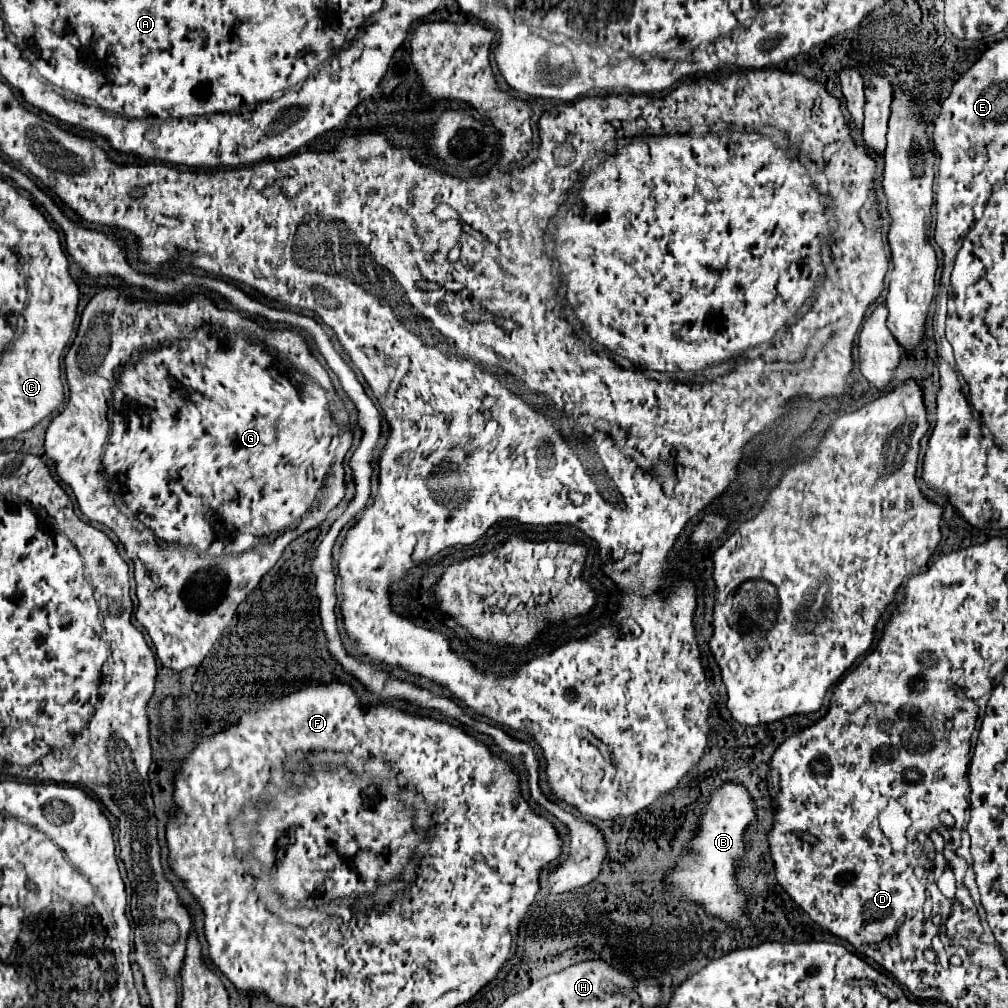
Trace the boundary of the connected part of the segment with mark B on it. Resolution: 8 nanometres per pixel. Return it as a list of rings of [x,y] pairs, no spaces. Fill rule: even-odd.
[[[726,782],[720,790],[716,790],[712,794],[712,800],[706,808],[706,812],[700,816],[700,822],[698,822],[698,834],[696,838],[692,840],[690,844],[690,850],[678,860],[678,868],[670,874],[668,878],[668,884],[674,886],[676,890],[672,892],[682,892],[686,894],[690,900],[694,900],[696,904],[700,904],[708,914],[714,914],[718,916],[720,920],[728,922],[730,926],[734,928],[744,928],[748,926],[748,918],[744,916],[744,908],[746,908],[746,902],[748,902],[748,896],[738,888],[736,884],[736,876],[734,876],[734,868],[738,864],[740,858],[744,858],[746,854],[746,848],[744,848],[744,830],[746,826],[754,820],[756,812],[754,812],[754,802],[750,800],[750,794],[748,790],[742,786],[742,784],[736,784],[736,782]]]

